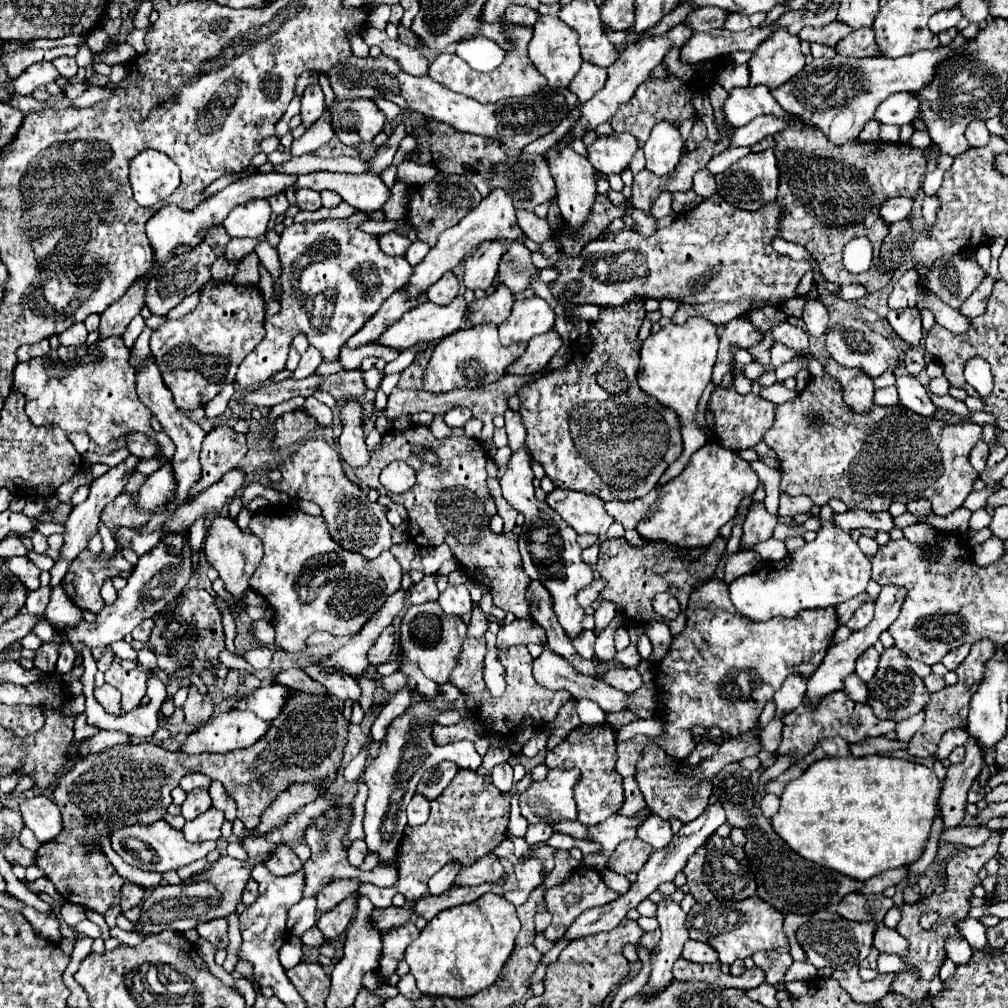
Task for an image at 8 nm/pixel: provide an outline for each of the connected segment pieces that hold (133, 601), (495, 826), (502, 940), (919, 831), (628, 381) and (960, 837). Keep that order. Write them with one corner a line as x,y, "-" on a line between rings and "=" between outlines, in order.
184,535
184,551
188,551
188,555
184,555
184,559
176,559
176,555
168,555
168,551
164,551
164,543
162,545
158,543
154,549
144,553
140,557
138,565
134,567
134,573
128,577
128,585
122,591
118,591
116,603
110,607
106,605
98,613
98,625
96,627
92,627
90,623
82,623
76,629
62,629
62,633
68,635
68,641
76,647
76,651
82,651
82,645
92,649
92,647
102,647
102,645
108,645
112,641
124,639
126,635
132,633
132,629
140,621
154,617
170,601
174,601
174,597
182,593
182,589
188,585
188,581
192,577
190,535
=
460,769
452,783
432,801
430,819
420,827
406,827
398,851
398,881
396,891
408,901
426,895
428,879
438,873
446,863
458,861
462,867
472,865
476,859
488,855
506,839
508,831
510,797
486,783
476,771
=
488,893
474,903
440,911
420,931
420,937
406,947
404,959
424,995
446,995
454,999
472,997
496,983
514,949
518,931
520,919
516,907
504,897
=
882,755
848,759
826,757
812,763
800,779
788,783
780,797
780,811
770,819
770,823
774,831
800,857
812,863
820,863
824,867
832,867
834,871
840,871
842,875
848,875
852,879
866,881
888,869
908,867
922,857
932,823
938,815
940,793
942,783
936,773
924,765
906,759
=
640,299
622,307
606,307
600,319
590,325
588,335
578,337
574,355
566,367
560,367
518,391
520,415
526,427
526,447
560,489
594,493
604,501
634,501
648,495
668,465
680,457
682,435
676,411
664,407
638,387
642,343
636,335
644,315
646,311
=
972,825
972,827
956,827
956,829
950,829
950,831
942,833
940,839
952,841
952,843
958,843
958,845
966,845
966,847
978,847
990,835
992,835
992,829
988,825

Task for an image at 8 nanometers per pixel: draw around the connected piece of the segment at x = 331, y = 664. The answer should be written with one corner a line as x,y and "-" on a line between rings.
396,591
392,597
388,597
388,601
380,609
380,613
374,615
362,627
360,633
356,633
344,647
318,659
316,665
320,665
328,673
330,671
332,673
344,673
344,675
350,675
354,679
360,679
364,669
368,667
368,661
366,661
368,649
372,647
372,643
376,641
380,631
392,623
392,619
398,615
398,611
402,607
404,607
404,591

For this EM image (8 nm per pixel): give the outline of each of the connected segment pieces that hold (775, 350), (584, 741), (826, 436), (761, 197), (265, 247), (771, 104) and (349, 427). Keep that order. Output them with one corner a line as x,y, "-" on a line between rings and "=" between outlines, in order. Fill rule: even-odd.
777,343
770,351
771,365
774,370
789,362
795,356
812,356
809,350
802,351
802,353
796,353
792,349
788,349
781,343
=
580,725
576,727
558,747
548,751
546,765
550,769
580,769
582,779
576,785
576,805
578,805
578,821
586,827
594,827
602,823
610,815
614,815
624,801
622,777
614,769
616,763
616,741
610,725
=
830,375
812,377
806,389
792,401
786,401
776,407
776,421
772,429
764,435
764,443
776,451
780,459
782,485
780,491
786,495
808,495
814,505
822,507
832,497
842,499
848,509
864,509
872,513
888,511
892,501
910,503
914,499
932,499
936,495
936,515
948,515
956,511
966,495
972,491
974,481
978,479
976,469
970,465
972,447
982,441
982,427
974,423
956,423
942,425
936,419
920,417
906,407
878,407
866,415
852,413
842,401
842,389
836,379
-
816,411
824,417
824,427
808,427
804,415
=
766,149
762,153
748,153
744,159
736,161
726,171
716,175
718,195
724,201
732,203
734,207
740,207
744,211
758,211
762,205
772,203
776,199
778,175
780,175
780,171
778,171
778,163
776,163
772,149
=
262,241
262,243
258,243
256,245
256,249
254,249
254,253
260,257
260,261
262,261
262,265
270,271
270,275
272,275
272,279
274,279
274,301
278,301
278,273
280,273
280,263
278,263
278,253
276,253
276,249
274,247
270,247
266,241
=
746,87
746,89
732,89
726,103
724,103
726,121
736,129
748,125
754,117
760,115
776,115
778,119
788,119
792,125
804,125
802,119
796,119
794,115
788,115
776,99
772,97
768,87
=
350,399
340,409
340,415
342,415
342,435
338,437
340,457
352,469
360,469
368,465
370,459
370,453
364,443
364,431
362,431
364,409
356,403
356,399

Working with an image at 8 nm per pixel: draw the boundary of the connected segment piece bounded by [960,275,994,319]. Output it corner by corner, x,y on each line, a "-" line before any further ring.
988,275
982,283
980,283
980,287
962,303
962,307
960,307
960,313
964,313
964,315
968,315
970,319
974,319
974,317
978,317
978,315
982,315
984,311
986,311
986,303
988,303
988,299
990,299
990,293
992,293
992,285
994,285
994,279

